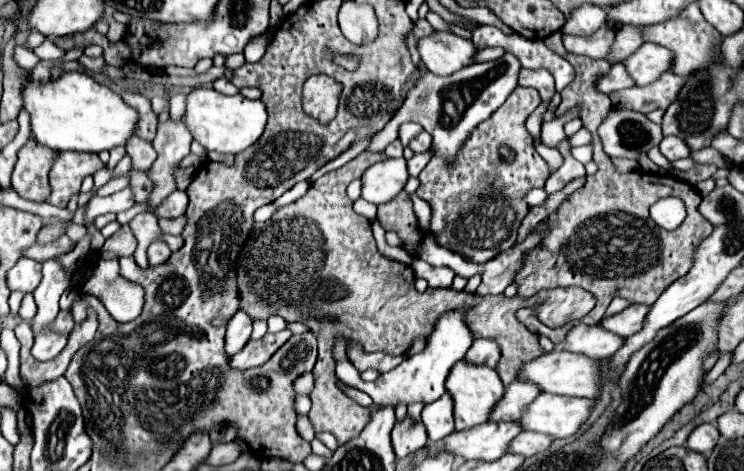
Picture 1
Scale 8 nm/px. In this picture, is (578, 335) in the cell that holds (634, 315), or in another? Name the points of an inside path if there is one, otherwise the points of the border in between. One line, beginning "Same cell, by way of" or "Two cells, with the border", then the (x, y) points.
Two cells, with the border (598, 325), (602, 326), (606, 331), (612, 332), (614, 335), (622, 336), (624, 339)

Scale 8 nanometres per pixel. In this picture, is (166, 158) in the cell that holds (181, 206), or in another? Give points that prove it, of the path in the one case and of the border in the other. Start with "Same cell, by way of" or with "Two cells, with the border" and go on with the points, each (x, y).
Two cells, with the border (153, 214), (163, 200), (168, 199), (173, 192), (178, 190)

